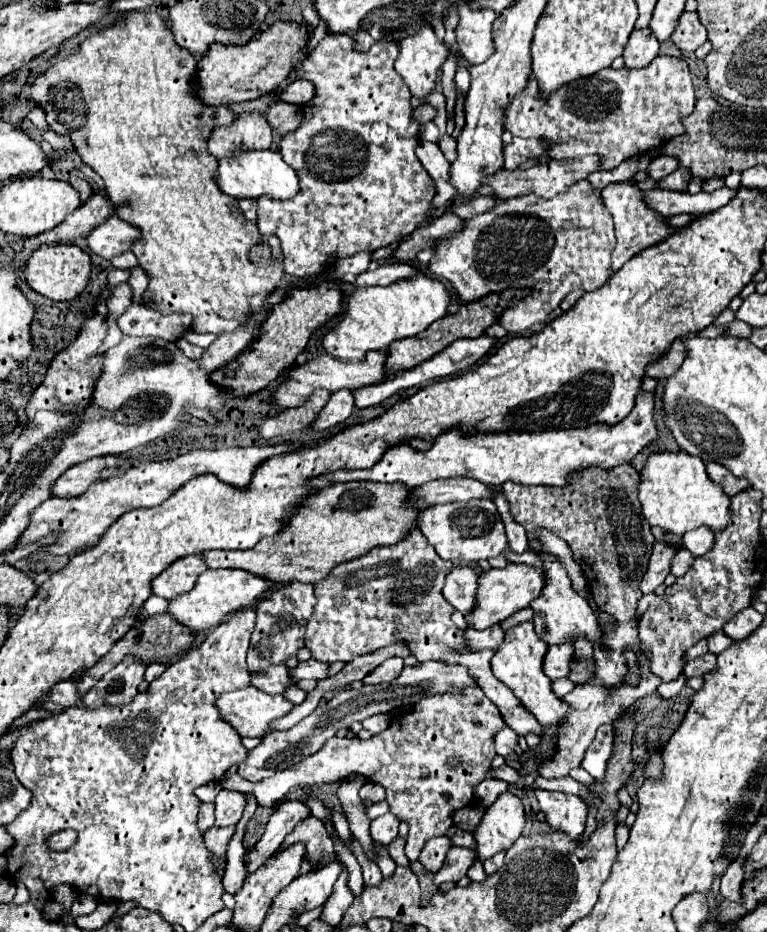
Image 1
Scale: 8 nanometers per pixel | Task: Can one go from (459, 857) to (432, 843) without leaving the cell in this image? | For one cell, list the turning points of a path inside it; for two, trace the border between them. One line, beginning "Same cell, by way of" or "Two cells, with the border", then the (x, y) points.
Two cells, with the border (432, 875), (435, 875), (442, 868), (448, 849), (451, 849), (452, 845)

